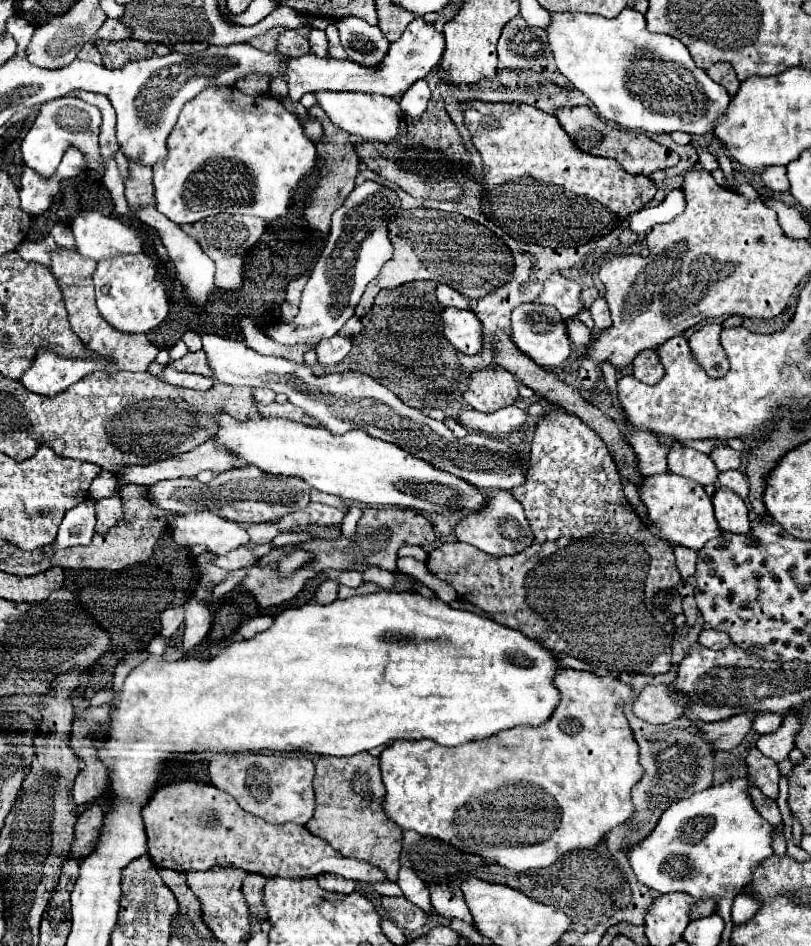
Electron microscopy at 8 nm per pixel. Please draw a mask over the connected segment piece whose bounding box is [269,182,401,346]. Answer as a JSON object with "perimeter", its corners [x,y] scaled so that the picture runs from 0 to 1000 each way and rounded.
{"perimeter":[[[448,192],[438,197],[425,216],[411,226],[403,258],[386,281],[381,298],[374,304],[369,332],[359,342],[334,347],[332,357],[351,366],[388,366],[396,359],[413,355],[435,334],[450,302],[467,290],[470,281],[485,271],[485,260],[477,249],[477,235],[482,233],[482,228],[490,226],[492,220],[494,211],[485,201],[465,192]]]}

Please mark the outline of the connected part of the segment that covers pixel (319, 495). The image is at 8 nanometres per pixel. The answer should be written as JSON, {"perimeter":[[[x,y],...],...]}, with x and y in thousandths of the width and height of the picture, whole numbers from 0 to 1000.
{"perimeter":[[[383,518],[383,529],[386,529],[386,531],[401,531],[401,533],[416,535],[416,537],[420,537],[420,539],[428,539],[428,535],[425,535],[418,526],[406,524],[406,522],[398,522],[398,520],[391,520],[391,518]]]}

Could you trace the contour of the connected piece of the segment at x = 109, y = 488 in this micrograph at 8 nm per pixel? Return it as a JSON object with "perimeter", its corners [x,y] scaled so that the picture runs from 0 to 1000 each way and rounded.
{"perimeter":[[[129,497],[112,510],[112,516],[110,516],[110,524],[115,529],[129,526],[132,522],[142,522],[142,520],[144,520],[144,510],[137,503],[137,499],[129,499]]]}

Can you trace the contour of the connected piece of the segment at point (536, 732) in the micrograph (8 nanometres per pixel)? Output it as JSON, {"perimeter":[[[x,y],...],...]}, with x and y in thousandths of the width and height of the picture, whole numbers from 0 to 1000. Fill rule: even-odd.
{"perimeter":[[[692,706],[684,712],[682,721],[692,734],[692,740],[689,740],[689,746],[684,748],[684,755],[674,763],[670,763],[670,767],[660,767],[660,770],[657,767],[635,767],[630,772],[618,772],[615,776],[608,776],[605,780],[596,780],[593,784],[576,784],[571,789],[559,789],[559,791],[546,791],[534,782],[517,782],[517,784],[487,782],[485,786],[480,786],[467,799],[472,829],[477,835],[477,841],[472,848],[477,863],[497,877],[512,877],[519,884],[541,886],[551,892],[559,892],[561,896],[566,896],[571,901],[581,901],[581,903],[593,905],[603,913],[615,913],[615,915],[633,920],[633,922],[647,922],[647,920],[679,915],[689,905],[694,905],[702,899],[734,896],[746,886],[746,882],[751,877],[756,877],[761,871],[768,871],[771,867],[776,867],[783,858],[781,850],[778,850],[778,833],[790,825],[793,812],[788,808],[788,789],[781,782],[778,770],[776,770],[771,755],[768,755],[768,746],[781,736],[781,732],[773,723],[766,723],[758,715],[734,715],[729,710],[702,708],[702,706]],[[608,835],[615,839],[620,837],[623,844],[603,841],[603,839],[608,839]]]}

